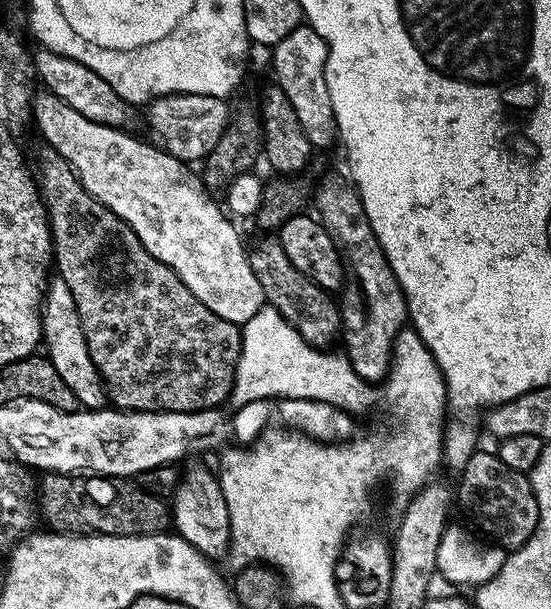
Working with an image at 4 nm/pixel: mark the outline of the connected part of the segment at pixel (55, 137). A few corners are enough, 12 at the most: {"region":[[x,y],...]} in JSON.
{"region":[[52,92],[30,110],[89,195],[214,315],[266,305],[233,218],[159,144]]}

